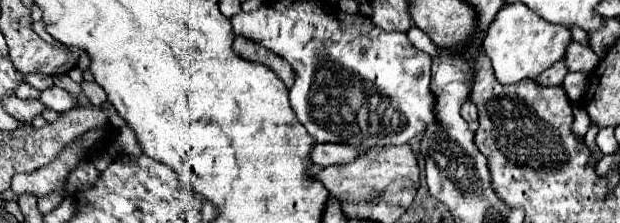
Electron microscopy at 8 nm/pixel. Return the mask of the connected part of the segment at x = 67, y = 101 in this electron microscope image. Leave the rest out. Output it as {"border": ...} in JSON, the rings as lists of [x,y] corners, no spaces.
{"border":[[[50,87],[50,89],[46,89],[46,91],[42,93],[40,101],[42,101],[46,107],[50,107],[50,109],[54,109],[54,111],[58,111],[58,113],[64,113],[64,111],[70,111],[70,109],[76,107],[74,95],[70,95],[66,89],[60,89],[60,87]]]}

